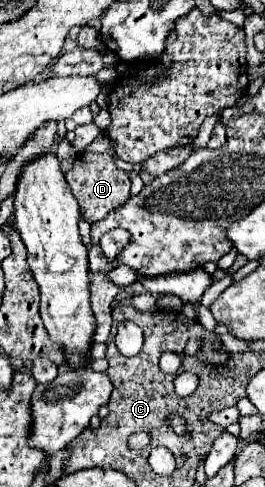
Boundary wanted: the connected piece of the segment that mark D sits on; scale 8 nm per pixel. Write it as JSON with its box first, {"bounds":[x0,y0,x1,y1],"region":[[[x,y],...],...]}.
{"bounds":[66,152,130,222],"region":[[[85,152],[76,157],[70,172],[66,172],[72,194],[80,204],[80,212],[88,222],[102,220],[110,210],[122,206],[130,198],[130,178],[126,172],[117,170],[113,157],[107,153]]]}

